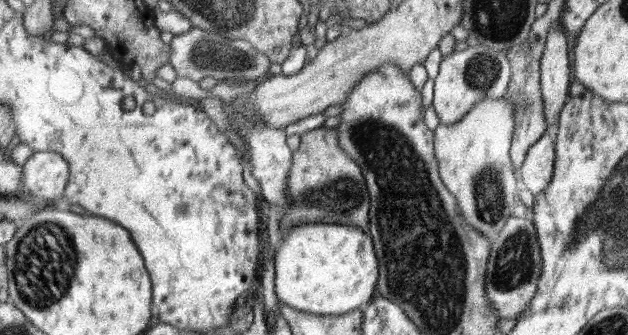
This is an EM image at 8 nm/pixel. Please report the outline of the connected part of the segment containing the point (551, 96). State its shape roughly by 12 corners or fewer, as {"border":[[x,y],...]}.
{"border":[[549,28],[541,54],[547,130],[570,97],[569,43]]}

